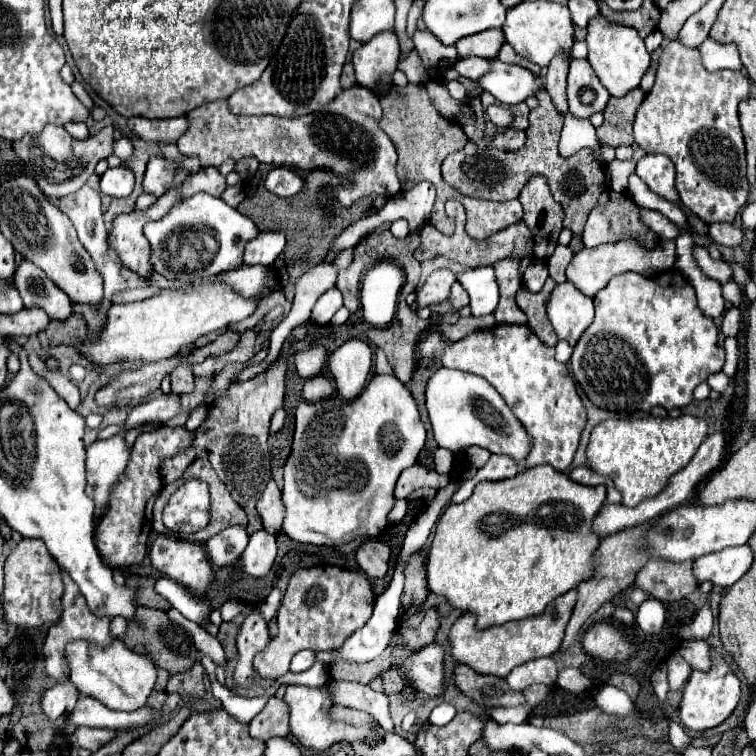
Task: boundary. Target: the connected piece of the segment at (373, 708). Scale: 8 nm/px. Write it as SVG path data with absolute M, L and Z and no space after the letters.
M346 680L326 682L326 690L334 704L364 710L364 712L372 714L386 732L395 732L394 724L388 714L388 696L386 694L374 692L370 686L364 686L358 682L346 682Z

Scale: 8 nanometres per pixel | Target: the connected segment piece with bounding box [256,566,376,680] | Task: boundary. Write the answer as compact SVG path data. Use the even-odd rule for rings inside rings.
M312 566L298 568L286 588L282 606L278 612L280 632L272 642L256 656L256 670L262 678L276 680L288 672L290 660L300 650L334 650L358 628L362 628L372 616L376 596L370 582L362 572L344 570L338 566Z

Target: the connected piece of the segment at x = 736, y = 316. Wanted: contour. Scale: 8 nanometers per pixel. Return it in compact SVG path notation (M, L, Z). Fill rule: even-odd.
M728 308L722 320L722 332L724 336L736 336L740 330L740 310L738 308Z

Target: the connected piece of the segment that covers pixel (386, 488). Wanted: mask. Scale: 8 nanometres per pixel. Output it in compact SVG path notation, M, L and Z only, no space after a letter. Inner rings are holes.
M374 376L352 402L344 402L340 398L300 402L296 408L294 444L284 466L284 534L296 542L316 546L340 546L358 536L376 538L388 526L388 514L396 504L396 480L402 470L416 464L418 454L424 448L424 440L426 430L420 420L418 406L410 390L396 376Z

